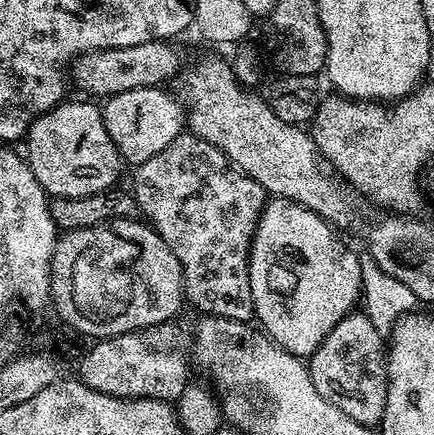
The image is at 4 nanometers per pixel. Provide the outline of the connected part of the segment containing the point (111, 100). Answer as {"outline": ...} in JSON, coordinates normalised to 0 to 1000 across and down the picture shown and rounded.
{"outline":[[[385,200],[320,202],[263,216],[237,232],[240,287],[276,349],[288,379],[311,382],[355,363],[364,345],[382,345],[401,317],[410,317],[429,294],[429,251],[412,228],[385,211]]]}

